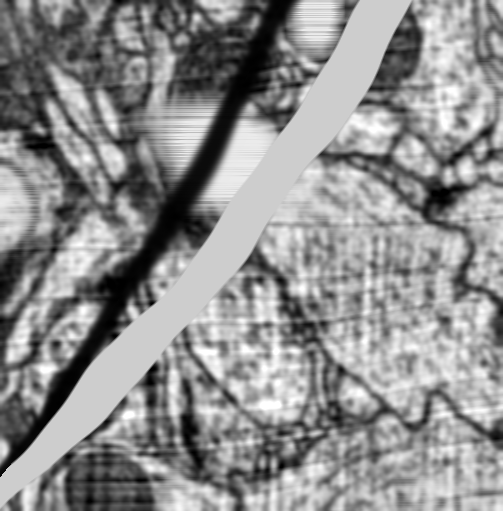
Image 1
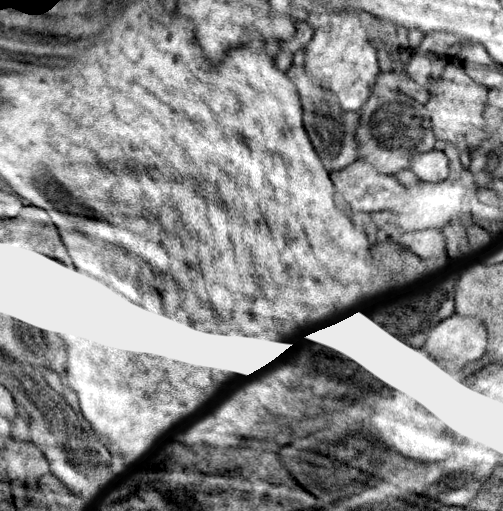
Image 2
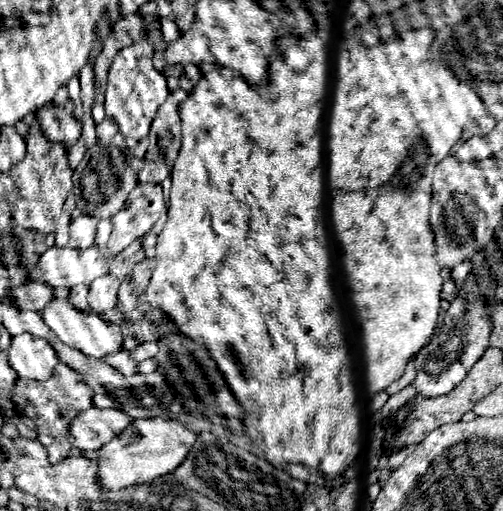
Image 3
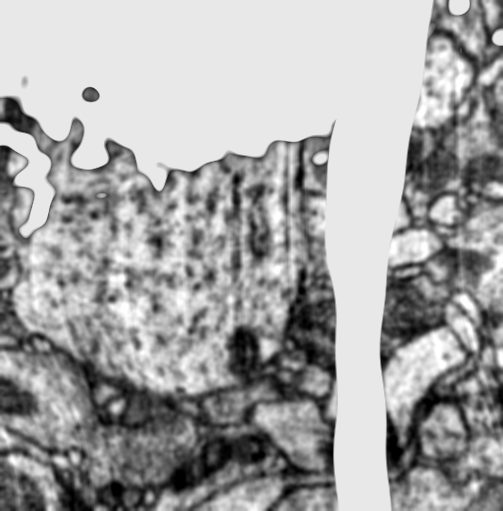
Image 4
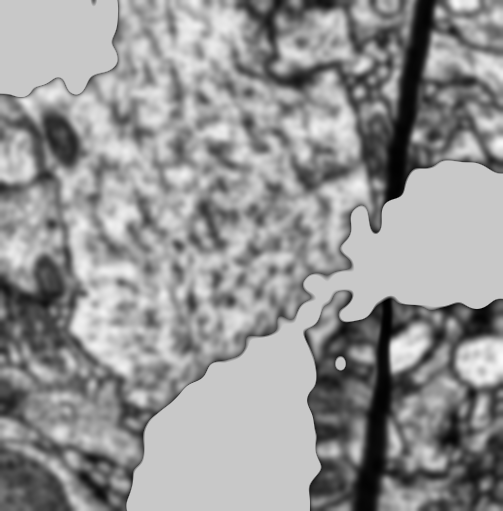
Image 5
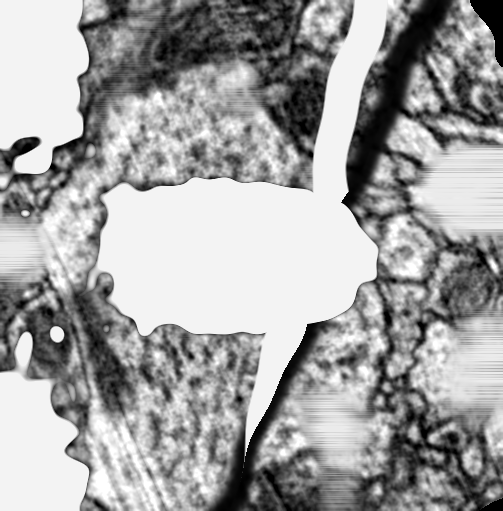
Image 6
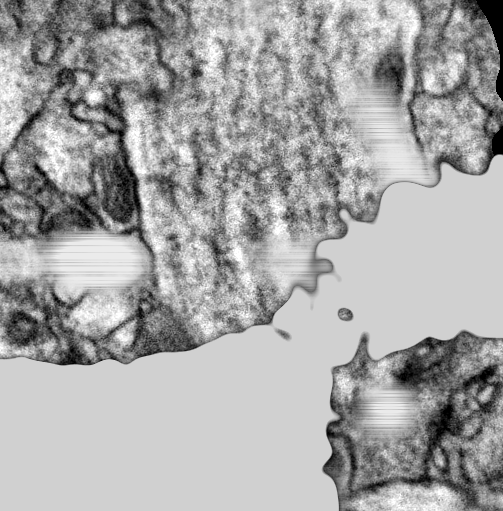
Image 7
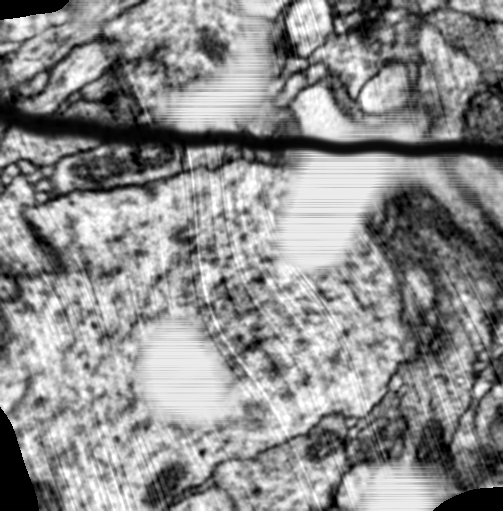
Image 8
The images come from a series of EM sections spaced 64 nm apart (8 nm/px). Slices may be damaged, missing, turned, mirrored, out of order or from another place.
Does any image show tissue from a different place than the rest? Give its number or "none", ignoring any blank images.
1

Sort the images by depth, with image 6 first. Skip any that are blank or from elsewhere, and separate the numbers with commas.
6, 3, 2, 7, 5, 8, 4

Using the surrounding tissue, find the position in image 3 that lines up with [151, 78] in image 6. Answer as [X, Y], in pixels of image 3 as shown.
[310, 481]

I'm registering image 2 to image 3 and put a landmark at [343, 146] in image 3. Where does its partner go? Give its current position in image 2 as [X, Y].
[126, 161]

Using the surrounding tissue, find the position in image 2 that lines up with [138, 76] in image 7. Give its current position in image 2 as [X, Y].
[226, 23]

